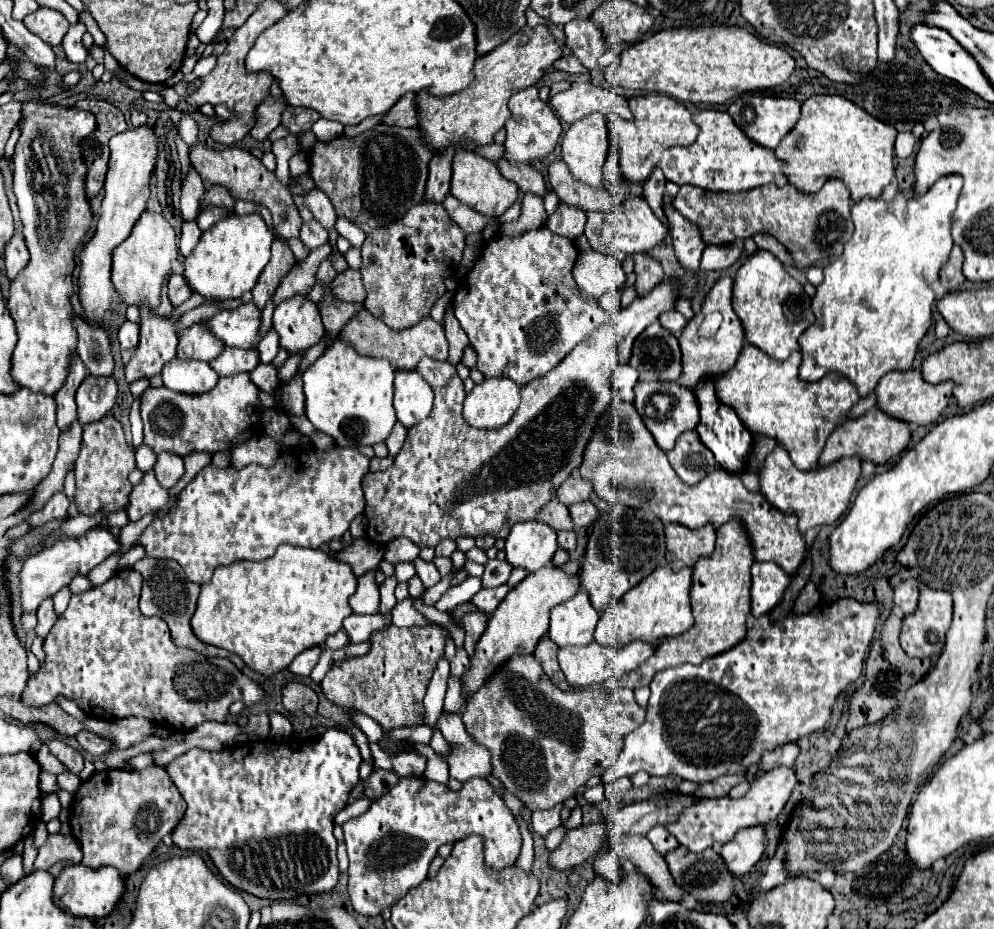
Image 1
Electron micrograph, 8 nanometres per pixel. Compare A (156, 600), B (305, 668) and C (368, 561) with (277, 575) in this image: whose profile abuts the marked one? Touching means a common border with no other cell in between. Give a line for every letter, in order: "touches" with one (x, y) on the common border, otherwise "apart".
A: touches (205, 641)
B: touches (302, 651)
C: touches (347, 563)

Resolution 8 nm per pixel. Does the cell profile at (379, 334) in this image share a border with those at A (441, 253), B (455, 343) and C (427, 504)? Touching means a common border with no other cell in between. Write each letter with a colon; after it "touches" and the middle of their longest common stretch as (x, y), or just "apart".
A: touches (388, 325)
B: touches (447, 340)
C: touches (430, 357)

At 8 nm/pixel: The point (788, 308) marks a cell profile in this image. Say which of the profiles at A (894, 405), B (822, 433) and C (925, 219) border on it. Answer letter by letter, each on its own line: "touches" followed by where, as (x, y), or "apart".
A: apart
B: touches (771, 355)
C: touches (808, 326)

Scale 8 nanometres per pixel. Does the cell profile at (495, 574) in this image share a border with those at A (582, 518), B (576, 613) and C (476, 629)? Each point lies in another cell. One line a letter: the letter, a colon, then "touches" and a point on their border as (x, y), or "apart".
A: apart
B: apart
C: apart

